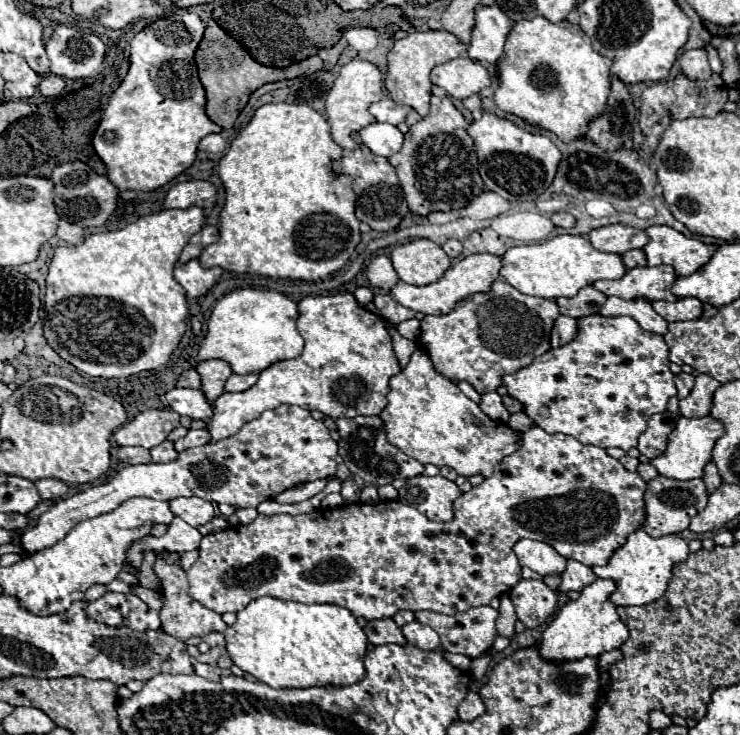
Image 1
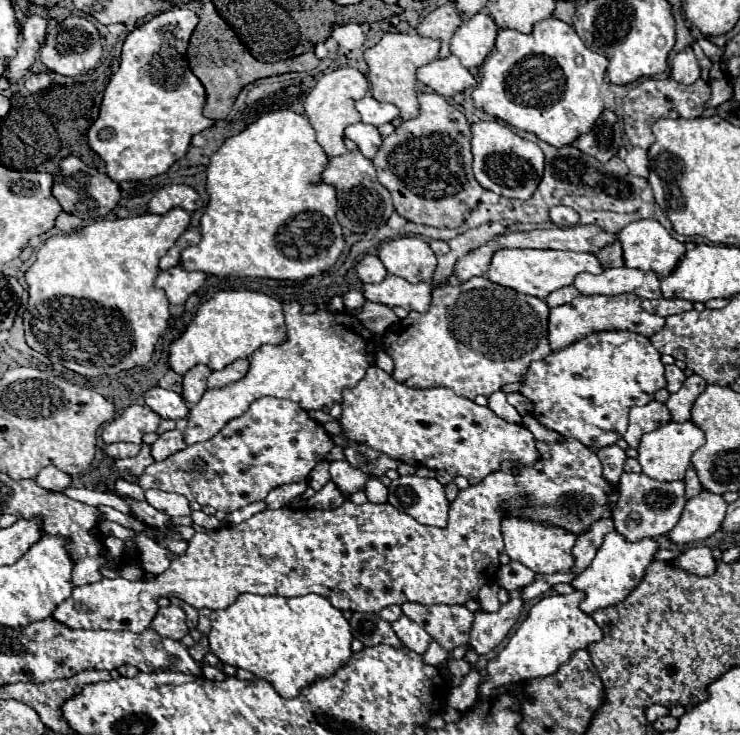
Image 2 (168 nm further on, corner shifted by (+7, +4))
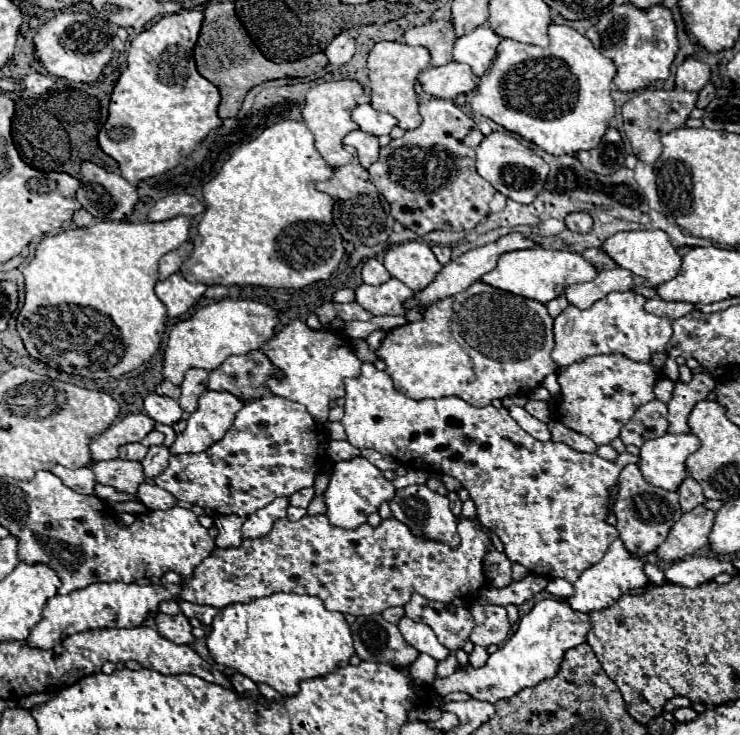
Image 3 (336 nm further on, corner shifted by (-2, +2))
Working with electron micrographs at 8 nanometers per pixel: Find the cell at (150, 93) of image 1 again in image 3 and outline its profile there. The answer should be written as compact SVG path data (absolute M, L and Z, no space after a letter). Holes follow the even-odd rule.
M183 10L179 14L163 16L149 30L143 30L137 38L133 38L127 50L127 70L119 76L111 92L109 118L99 132L99 146L105 154L119 162L121 176L131 184L173 170L179 158L191 154L195 146L211 132L211 128L221 126L221 118L217 116L217 106L221 100L219 90L197 72L193 60L193 48L201 22L203 12L199 10Z

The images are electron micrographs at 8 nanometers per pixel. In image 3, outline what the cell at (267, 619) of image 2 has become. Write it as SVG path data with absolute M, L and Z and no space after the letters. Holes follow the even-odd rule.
M283 592L221 608L213 618L207 648L217 664L237 670L255 684L269 684L283 698L295 696L303 680L327 676L347 666L355 654L351 630L341 612L325 610L315 596Z

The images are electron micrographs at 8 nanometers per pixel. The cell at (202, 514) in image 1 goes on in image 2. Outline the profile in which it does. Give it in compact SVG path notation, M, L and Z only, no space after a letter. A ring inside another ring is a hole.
M146 490L146 502L168 516L190 516L190 502L182 494L170 494L162 490Z

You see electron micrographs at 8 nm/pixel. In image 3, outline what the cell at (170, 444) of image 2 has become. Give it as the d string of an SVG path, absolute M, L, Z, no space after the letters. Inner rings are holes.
M151 446L147 456L141 460L141 466L143 466L143 476L147 480L153 480L155 476L159 476L165 468L167 468L167 462L169 462L169 448L165 446Z

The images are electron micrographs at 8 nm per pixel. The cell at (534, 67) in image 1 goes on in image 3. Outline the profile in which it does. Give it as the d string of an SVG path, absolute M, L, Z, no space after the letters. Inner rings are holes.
M551 24L547 48L521 44L507 38L499 42L491 68L479 78L477 90L471 98L471 108L475 114L491 118L495 124L513 134L519 134L523 140L543 148L553 156L575 156L579 150L595 148L609 128L609 120L615 114L615 104L611 98L613 76L615 64L603 56L589 38L569 26Z

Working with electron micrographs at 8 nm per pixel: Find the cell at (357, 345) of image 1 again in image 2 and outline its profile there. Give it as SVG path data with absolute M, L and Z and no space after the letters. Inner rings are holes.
M292 300L284 302L284 316L286 316L286 328L288 328L288 342L280 346L260 346L252 356L250 356L250 372L224 388L218 390L206 390L202 400L190 408L190 418L188 418L188 428L186 428L186 444L196 444L196 442L206 442L214 434L218 434L230 420L242 416L248 406L262 398L262 396L274 396L274 398L288 398L296 404L300 404L306 412L310 410L324 410L330 408L334 402L342 402L342 390L344 388L354 388L364 376L370 366L376 362L376 340L366 326L354 318L350 312L332 312L328 310L326 304L318 304L316 312L304 314L302 304Z

